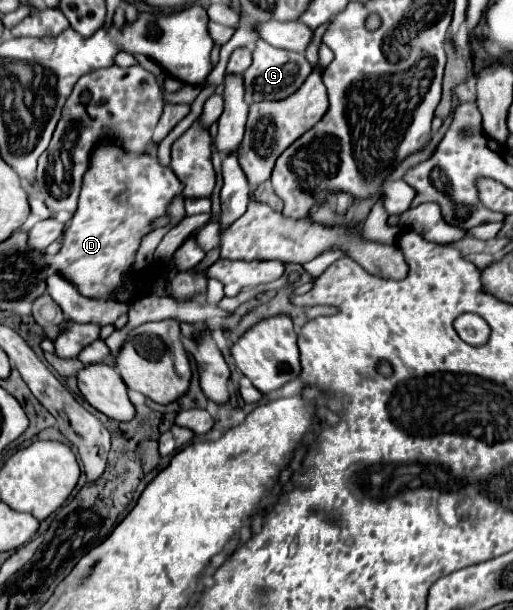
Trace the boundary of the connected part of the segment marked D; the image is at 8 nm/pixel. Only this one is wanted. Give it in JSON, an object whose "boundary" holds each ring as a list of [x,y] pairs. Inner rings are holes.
{"boundary":[[[99,141],[89,159],[79,205],[65,227],[59,253],[47,259],[47,267],[73,283],[87,299],[105,301],[105,297],[113,297],[121,285],[129,285],[133,297],[145,295],[155,289],[155,273],[159,267],[149,265],[143,271],[135,271],[135,253],[141,239],[155,229],[153,221],[167,215],[173,197],[183,193],[183,183],[171,167],[159,163],[157,155],[129,153],[119,141]]]}

